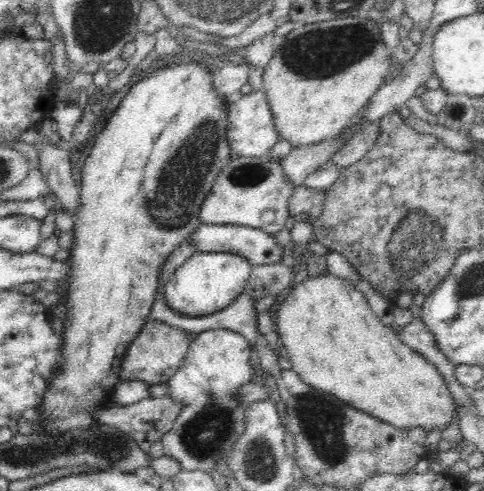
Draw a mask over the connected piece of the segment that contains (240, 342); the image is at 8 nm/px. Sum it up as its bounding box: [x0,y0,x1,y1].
[162,328,255,473]

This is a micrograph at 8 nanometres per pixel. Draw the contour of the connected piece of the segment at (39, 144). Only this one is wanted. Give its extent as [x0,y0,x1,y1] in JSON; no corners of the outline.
[19,127,80,212]

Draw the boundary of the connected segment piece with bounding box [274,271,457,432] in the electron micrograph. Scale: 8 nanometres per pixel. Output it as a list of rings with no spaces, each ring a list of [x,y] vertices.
[[[328,272],[318,274],[318,276],[308,276],[302,282],[298,282],[290,286],[287,296],[280,302],[278,309],[274,315],[275,329],[279,336],[279,342],[284,348],[285,356],[290,360],[291,372],[296,372],[299,378],[310,387],[325,391],[334,395],[348,405],[364,412],[368,415],[380,419],[394,426],[396,429],[404,429],[410,427],[422,427],[424,431],[438,429],[442,431],[449,423],[454,423],[457,420],[455,416],[455,403],[448,391],[447,384],[440,377],[430,362],[427,362],[422,355],[406,346],[399,337],[392,331],[390,327],[384,326],[384,323],[374,314],[374,311],[369,305],[367,296],[364,296],[349,280],[344,280],[339,276],[334,276]]]

